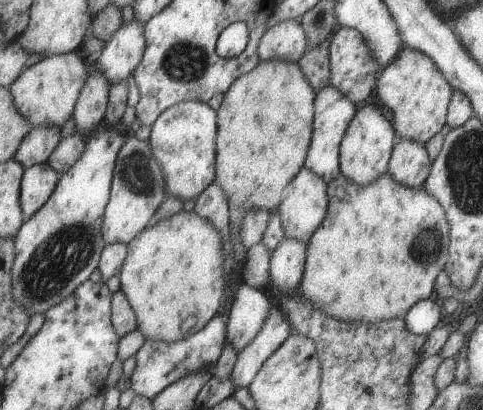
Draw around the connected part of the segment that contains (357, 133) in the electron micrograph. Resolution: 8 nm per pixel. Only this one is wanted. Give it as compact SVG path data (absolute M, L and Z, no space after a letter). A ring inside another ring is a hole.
M363 106L352 117L339 144L339 173L351 183L367 185L387 172L391 150L394 144L394 131L389 120L379 108Z

